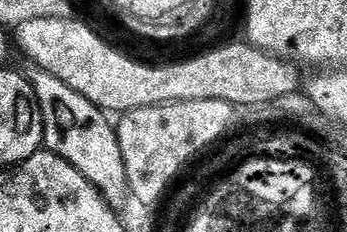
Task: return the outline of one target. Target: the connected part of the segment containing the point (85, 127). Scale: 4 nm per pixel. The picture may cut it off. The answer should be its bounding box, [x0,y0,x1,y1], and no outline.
[32,77,132,212]

